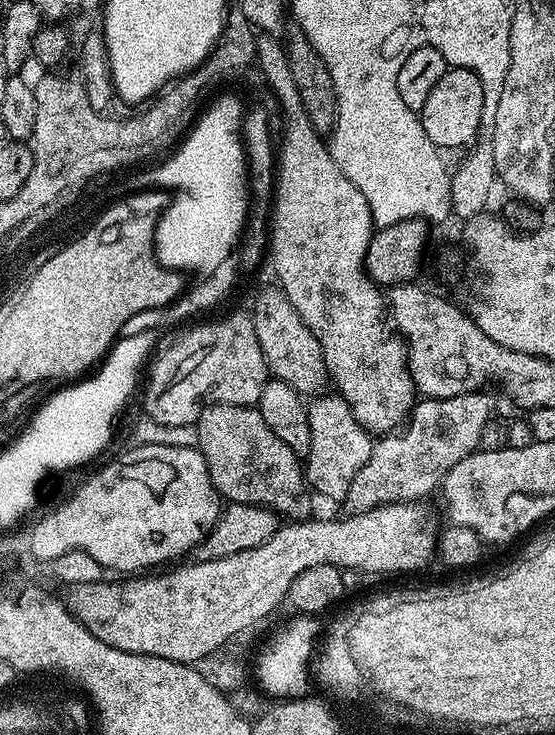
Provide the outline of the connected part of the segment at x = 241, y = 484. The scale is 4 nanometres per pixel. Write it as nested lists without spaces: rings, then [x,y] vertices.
[[[211,404],[202,410],[195,425],[198,430],[198,447],[206,458],[208,473],[217,492],[225,501],[270,508],[292,522],[307,520],[313,515],[313,497],[310,495],[305,465],[301,457],[297,456],[294,450],[290,450],[290,446],[286,446],[286,442],[282,442],[282,438],[278,438],[278,434],[274,434],[270,426],[266,426],[259,407],[246,404]]]

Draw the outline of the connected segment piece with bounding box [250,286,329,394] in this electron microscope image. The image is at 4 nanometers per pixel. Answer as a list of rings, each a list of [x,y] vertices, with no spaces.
[[[271,287],[266,289],[257,298],[256,305],[250,308],[254,330],[258,334],[258,346],[262,346],[262,354],[268,364],[268,371],[275,379],[286,382],[295,392],[301,394],[323,393],[325,391],[324,384],[329,383],[329,378],[326,362],[322,358],[322,346],[318,346],[318,338],[314,338],[314,334],[310,334],[310,330],[304,325],[302,318],[298,318],[298,310],[294,310],[294,306],[288,301],[286,294],[280,291],[279,287]]]

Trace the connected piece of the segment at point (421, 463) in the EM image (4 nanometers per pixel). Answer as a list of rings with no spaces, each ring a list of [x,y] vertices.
[[[481,390],[458,394],[454,398],[417,399],[412,414],[399,430],[384,434],[373,443],[366,466],[358,470],[346,497],[349,513],[365,512],[383,504],[418,502],[439,489],[444,475],[458,466],[462,458],[477,451],[482,426],[493,419],[491,391]]]

